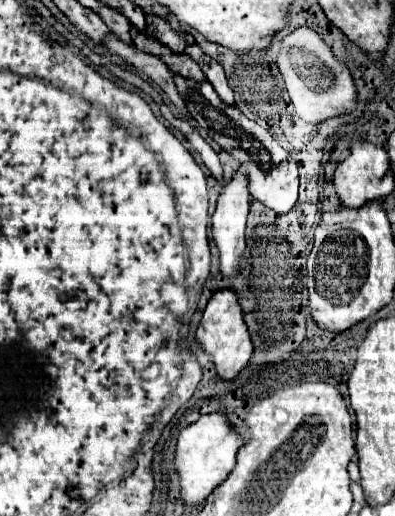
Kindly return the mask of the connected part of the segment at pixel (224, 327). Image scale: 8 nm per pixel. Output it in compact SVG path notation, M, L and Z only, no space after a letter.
M229 289L215 291L215 295L211 297L211 301L207 303L207 307L203 311L203 319L197 327L195 341L203 347L203 351L209 357L213 357L215 373L219 379L231 381L237 377L237 373L241 369L245 369L245 365L249 363L249 357L253 353L253 343L251 343L247 325L245 325L243 315L241 315L241 307L239 307L233 291L229 291Z

